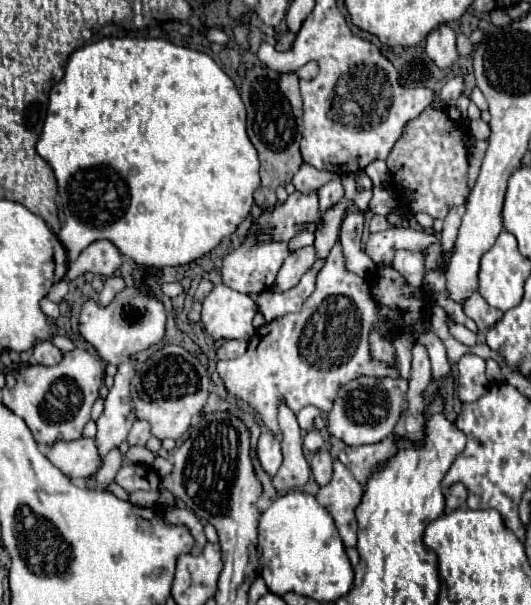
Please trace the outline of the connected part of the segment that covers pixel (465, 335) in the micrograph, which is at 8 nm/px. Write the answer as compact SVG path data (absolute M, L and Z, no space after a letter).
M451 324L449 332L451 332L453 338L457 338L459 342L463 342L465 346L475 346L475 332L467 330L465 326L461 326L461 324Z

